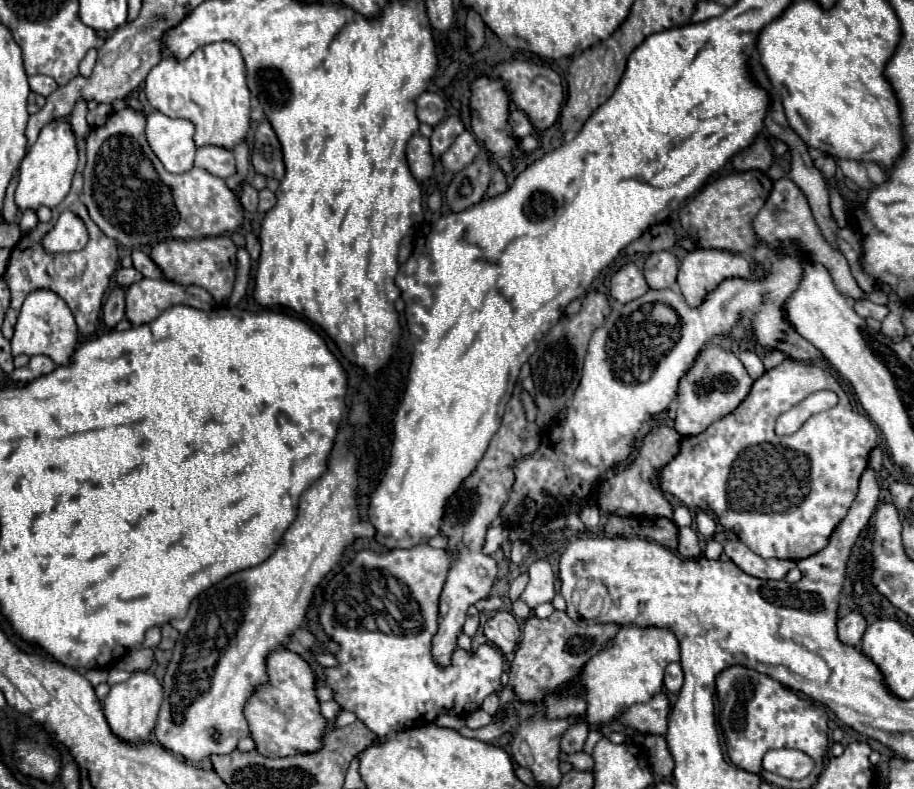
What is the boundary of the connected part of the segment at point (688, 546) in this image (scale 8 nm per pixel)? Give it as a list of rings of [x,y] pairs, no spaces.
[[[691,527],[679,529],[679,547],[677,547],[677,551],[679,551],[681,557],[689,557],[689,559],[701,557],[699,539],[697,539],[697,533]]]

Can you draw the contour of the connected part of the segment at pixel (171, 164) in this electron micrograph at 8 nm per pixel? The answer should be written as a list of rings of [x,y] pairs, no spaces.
[[[159,111],[147,115],[145,133],[149,147],[171,173],[185,173],[193,167],[197,151],[193,131],[195,127],[187,119],[171,119]]]

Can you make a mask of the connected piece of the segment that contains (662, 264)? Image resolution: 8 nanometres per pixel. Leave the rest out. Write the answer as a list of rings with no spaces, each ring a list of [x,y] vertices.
[[[651,253],[645,261],[645,279],[651,289],[669,289],[675,285],[679,263],[673,253]]]

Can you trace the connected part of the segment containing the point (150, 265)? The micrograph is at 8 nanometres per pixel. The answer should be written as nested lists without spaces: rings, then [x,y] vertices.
[[[135,249],[131,257],[133,257],[133,267],[139,269],[145,277],[149,277],[149,279],[163,279],[163,271],[153,263],[153,259],[147,253]]]

